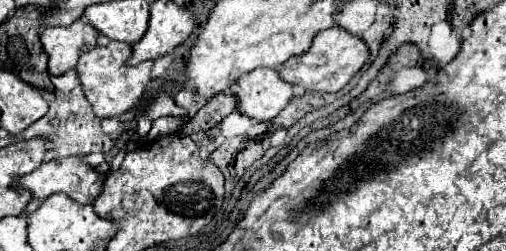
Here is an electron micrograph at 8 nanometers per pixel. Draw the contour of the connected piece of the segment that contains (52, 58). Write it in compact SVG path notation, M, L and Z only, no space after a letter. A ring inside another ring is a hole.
M77 19L69 27L47 27L41 31L39 39L49 55L49 75L63 75L65 71L75 67L75 61L83 51L97 45L99 31L91 27L87 21Z

